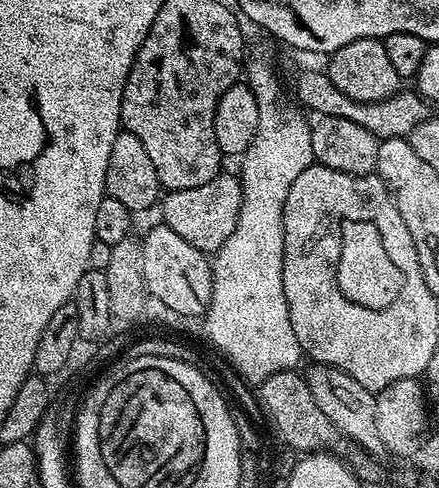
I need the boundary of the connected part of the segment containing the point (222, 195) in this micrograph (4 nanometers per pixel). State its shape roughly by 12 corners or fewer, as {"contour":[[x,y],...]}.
{"contour":[[237,174],[166,191],[161,222],[203,253],[232,237]]}

